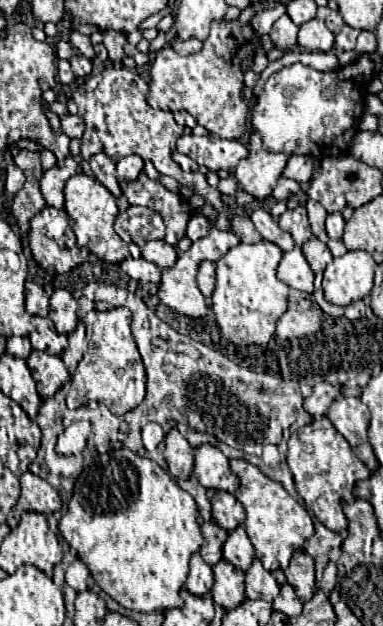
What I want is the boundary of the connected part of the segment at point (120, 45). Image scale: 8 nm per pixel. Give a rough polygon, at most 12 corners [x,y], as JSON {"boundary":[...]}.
{"boundary":[[116,31],[104,33],[104,45],[110,61],[120,63],[126,35]]}

